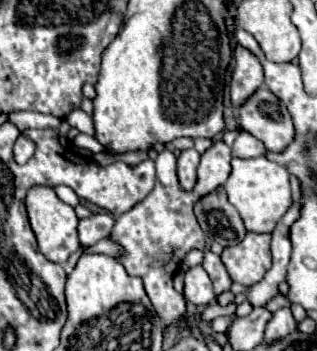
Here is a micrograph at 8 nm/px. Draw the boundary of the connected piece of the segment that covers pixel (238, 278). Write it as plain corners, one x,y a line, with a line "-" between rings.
248,232
244,242
224,248
220,258
234,282
254,286
264,278
264,274
272,268
270,240
272,234

